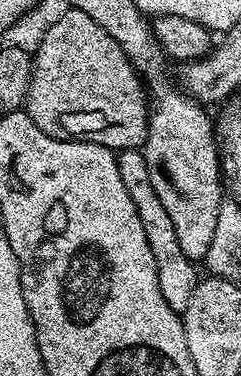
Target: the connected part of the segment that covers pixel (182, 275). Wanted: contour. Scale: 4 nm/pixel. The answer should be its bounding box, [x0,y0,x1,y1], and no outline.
[117,149,197,312]

